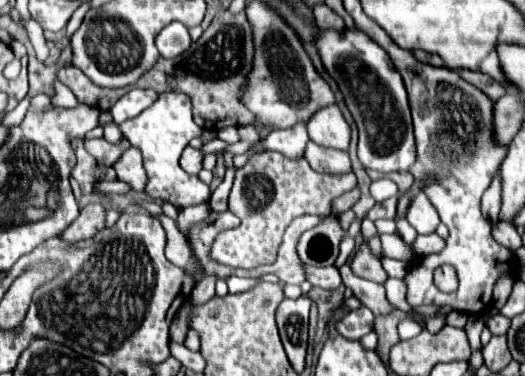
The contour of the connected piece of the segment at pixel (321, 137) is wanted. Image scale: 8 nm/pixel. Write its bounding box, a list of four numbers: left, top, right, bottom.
[308,104,350,150]

